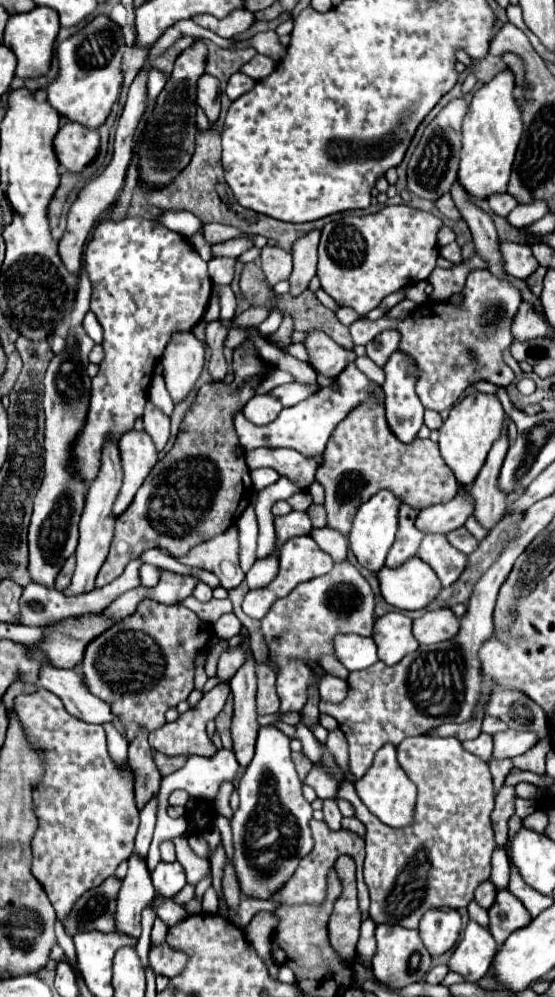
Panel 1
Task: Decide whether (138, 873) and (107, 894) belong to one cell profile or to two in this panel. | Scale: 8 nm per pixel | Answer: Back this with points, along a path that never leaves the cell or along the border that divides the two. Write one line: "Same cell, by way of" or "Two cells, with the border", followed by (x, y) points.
Two cells, with the border (116, 930), (115, 917), (117, 912), (117, 897), (118, 892), (121, 890), (122, 887), (122, 880)

